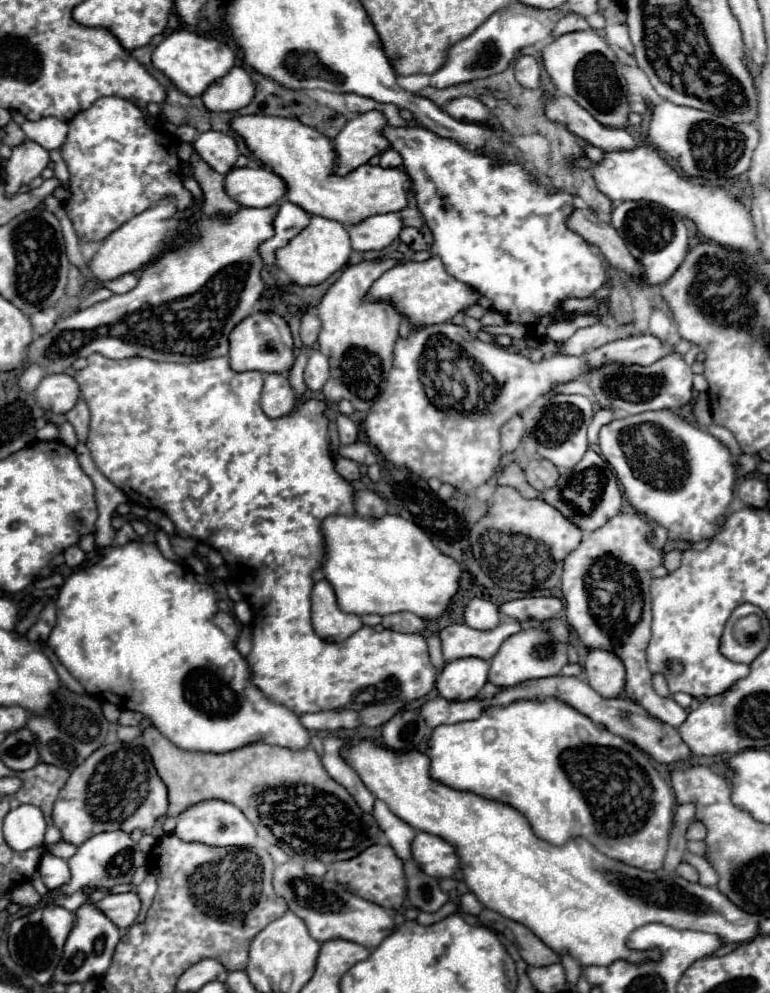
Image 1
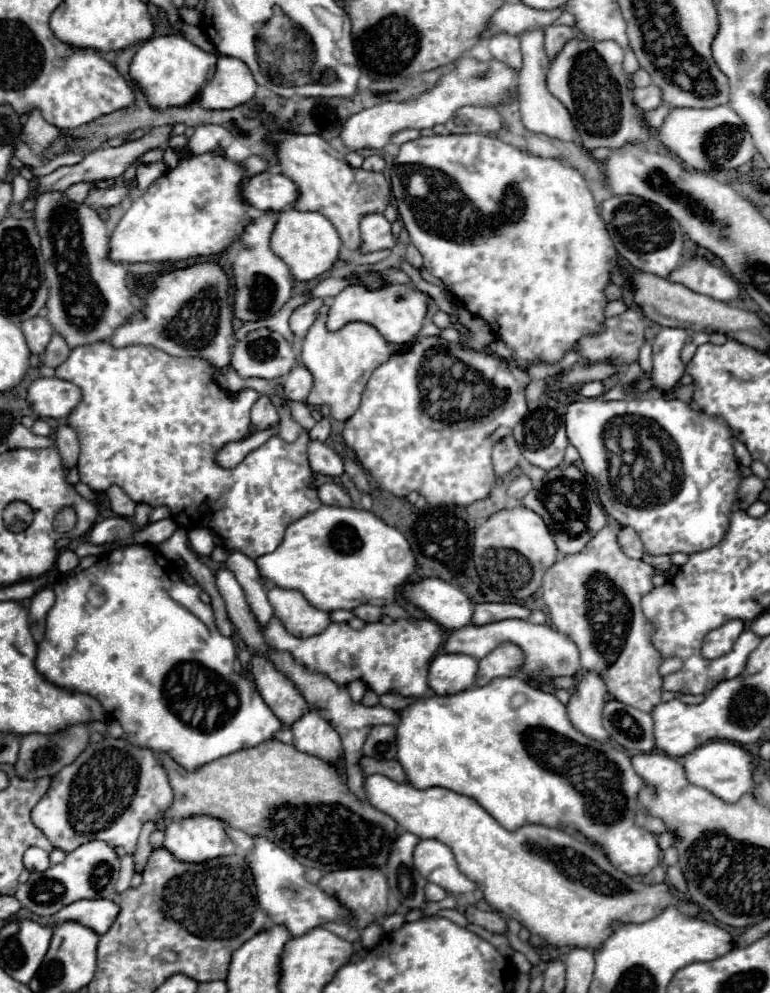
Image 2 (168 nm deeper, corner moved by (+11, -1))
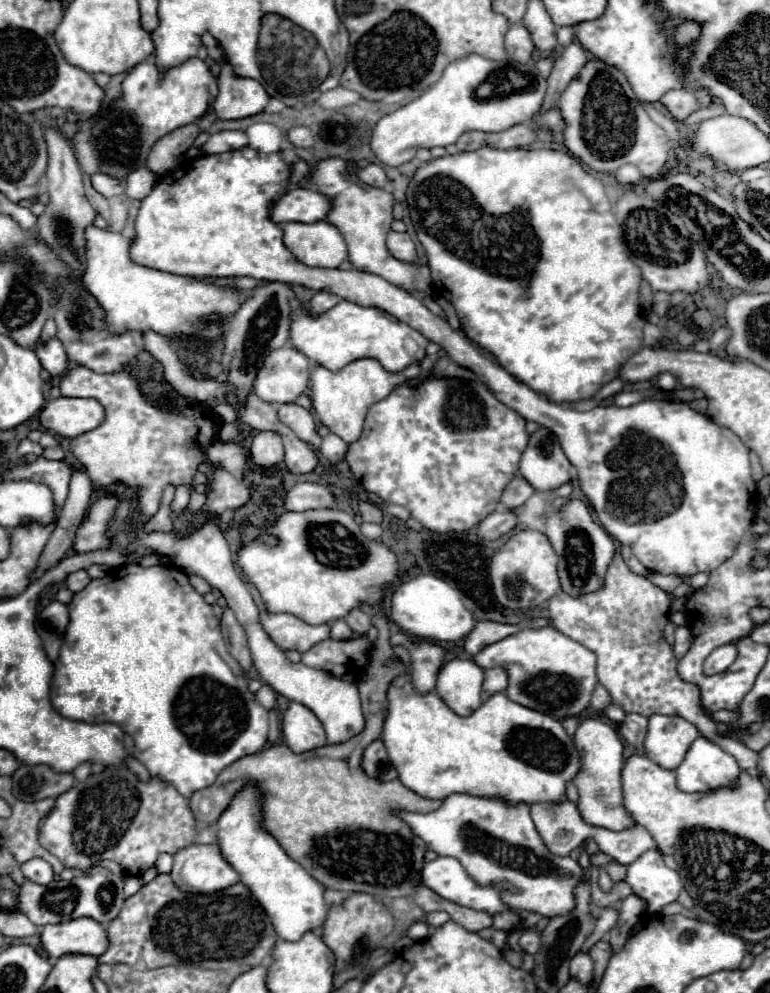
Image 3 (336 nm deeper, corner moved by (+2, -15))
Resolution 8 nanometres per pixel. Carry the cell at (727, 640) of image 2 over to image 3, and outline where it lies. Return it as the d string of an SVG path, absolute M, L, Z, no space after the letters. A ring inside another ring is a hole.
M724 644L720 648L716 648L706 660L704 660L704 674L712 676L712 674L720 674L726 672L728 666L736 660L738 650L734 644Z

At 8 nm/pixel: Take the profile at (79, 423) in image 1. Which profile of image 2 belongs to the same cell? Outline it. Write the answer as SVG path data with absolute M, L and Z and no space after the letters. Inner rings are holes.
M61 422L59 428L57 428L57 450L61 454L61 460L63 464L67 466L69 470L69 476L67 480L71 484L77 484L79 482L79 474L77 474L77 454L79 454L79 440L77 440L77 432L75 428L71 428L69 424Z

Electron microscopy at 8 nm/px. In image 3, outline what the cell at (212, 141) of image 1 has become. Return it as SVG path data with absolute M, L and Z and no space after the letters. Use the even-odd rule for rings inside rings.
M222 130L208 138L208 142L200 148L204 154L218 154L228 150L238 150L242 146L248 146L248 136L242 130Z

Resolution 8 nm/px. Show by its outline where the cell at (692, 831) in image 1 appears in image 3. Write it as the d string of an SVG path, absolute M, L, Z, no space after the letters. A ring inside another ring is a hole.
M586 718L576 730L574 744L580 754L580 776L576 776L574 786L578 788L578 812L582 820L610 830L624 830L632 826L634 820L622 806L620 772L624 766L624 746L618 732L604 718Z

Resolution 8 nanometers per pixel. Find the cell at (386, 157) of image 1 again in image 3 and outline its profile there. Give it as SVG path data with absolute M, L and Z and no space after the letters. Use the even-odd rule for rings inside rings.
M368 164L366 168L358 170L358 178L360 178L364 184L374 186L374 188L384 188L384 186L388 184L388 178L386 178L382 166L378 166L378 164Z

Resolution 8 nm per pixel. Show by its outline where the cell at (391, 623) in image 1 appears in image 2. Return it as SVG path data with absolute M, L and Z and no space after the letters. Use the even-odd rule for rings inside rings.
M365 604L365 606L359 606L359 608L355 610L355 616L359 616L359 618L365 620L365 622L381 622L385 614L383 614L383 608Z

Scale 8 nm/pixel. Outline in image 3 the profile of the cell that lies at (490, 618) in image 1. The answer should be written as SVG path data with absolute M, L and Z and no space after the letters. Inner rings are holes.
M420 574L394 588L390 598L390 620L408 636L436 642L456 642L474 628L474 618L464 608L458 590L434 574Z

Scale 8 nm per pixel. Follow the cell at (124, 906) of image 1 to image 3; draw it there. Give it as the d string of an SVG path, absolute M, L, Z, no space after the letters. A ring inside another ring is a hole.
M76 918L60 924L46 924L40 936L42 950L50 958L64 954L100 956L108 948L106 926L92 918Z

